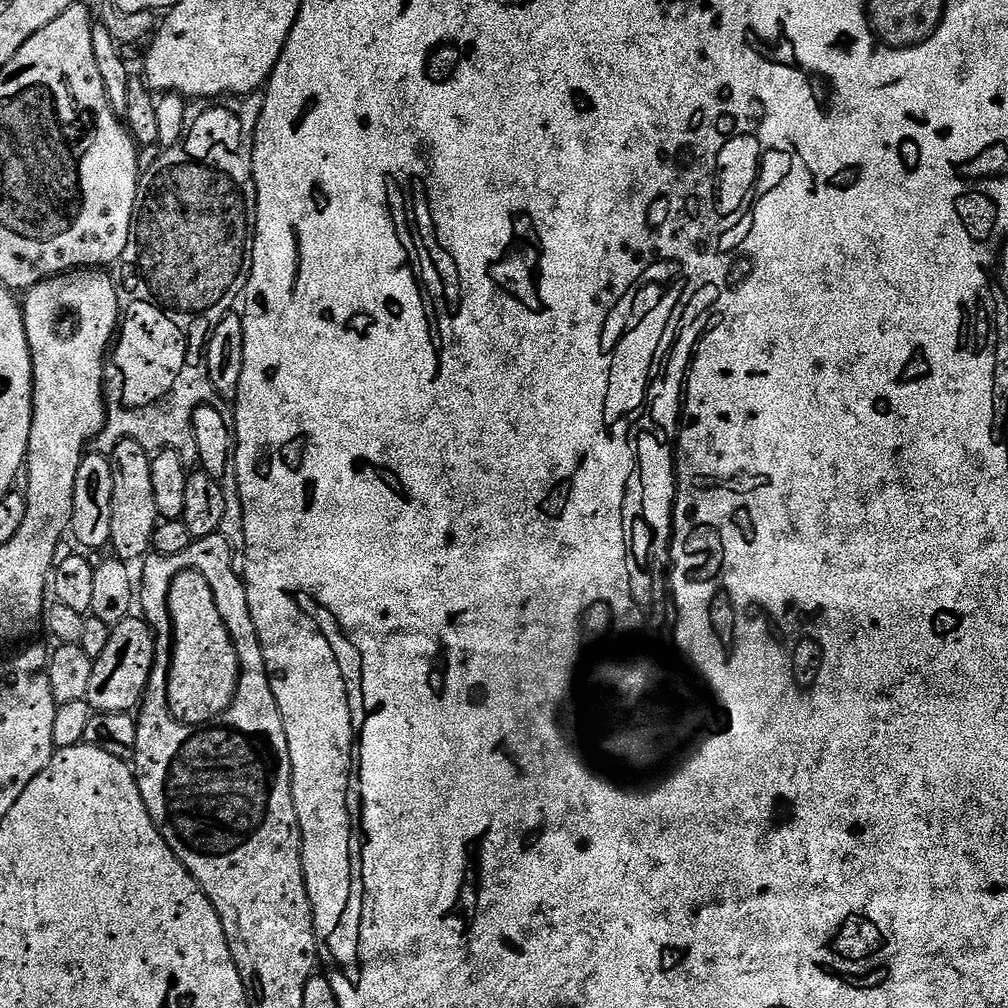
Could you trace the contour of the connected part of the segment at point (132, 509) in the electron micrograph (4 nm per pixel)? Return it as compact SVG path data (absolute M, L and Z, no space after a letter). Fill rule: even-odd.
M121 440L110 459L114 474L114 523L110 526L110 548L125 562L139 561L149 555L156 526L161 519L154 498L152 456L138 442Z

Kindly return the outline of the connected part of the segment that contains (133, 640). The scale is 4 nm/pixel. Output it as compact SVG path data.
M133 614L122 622L112 625L110 642L106 642L106 650L92 665L90 674L90 690L87 702L96 712L135 713L139 709L146 690L146 682L150 682L150 670L157 667L156 636L147 619Z

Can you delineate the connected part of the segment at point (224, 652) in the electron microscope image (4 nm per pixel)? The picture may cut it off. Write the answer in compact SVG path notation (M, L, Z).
M184 570L175 576L168 591L167 615L172 622L174 632L172 662L169 672L166 672L164 684L167 690L167 702L172 716L178 718L184 725L203 727L222 715L236 696L237 683L240 681L237 650L229 636L225 622L222 620L222 614L218 611L213 587L200 571Z

